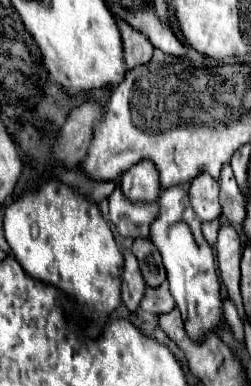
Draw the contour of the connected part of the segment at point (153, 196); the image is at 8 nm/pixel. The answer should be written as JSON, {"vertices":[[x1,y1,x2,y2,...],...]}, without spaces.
{"vertices":[[141,160,121,176,123,194,135,202,153,204,161,194,161,180,157,166,151,160]]}

